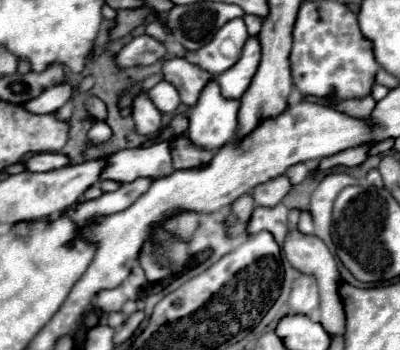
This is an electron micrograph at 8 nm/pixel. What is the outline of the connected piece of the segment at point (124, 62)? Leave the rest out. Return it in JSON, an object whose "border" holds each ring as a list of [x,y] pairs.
{"border":[[[140,35],[134,37],[118,55],[116,63],[120,67],[134,67],[134,65],[150,65],[166,55],[164,43],[150,35]]]}

